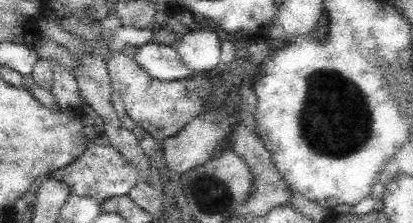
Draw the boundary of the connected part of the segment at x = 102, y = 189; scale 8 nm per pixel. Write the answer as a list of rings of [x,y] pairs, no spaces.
[[[87,145],[83,154],[61,170],[54,170],[50,176],[54,181],[66,184],[70,195],[93,197],[97,202],[111,197],[128,195],[129,191],[140,180],[139,169],[123,159],[123,155],[111,145]]]

